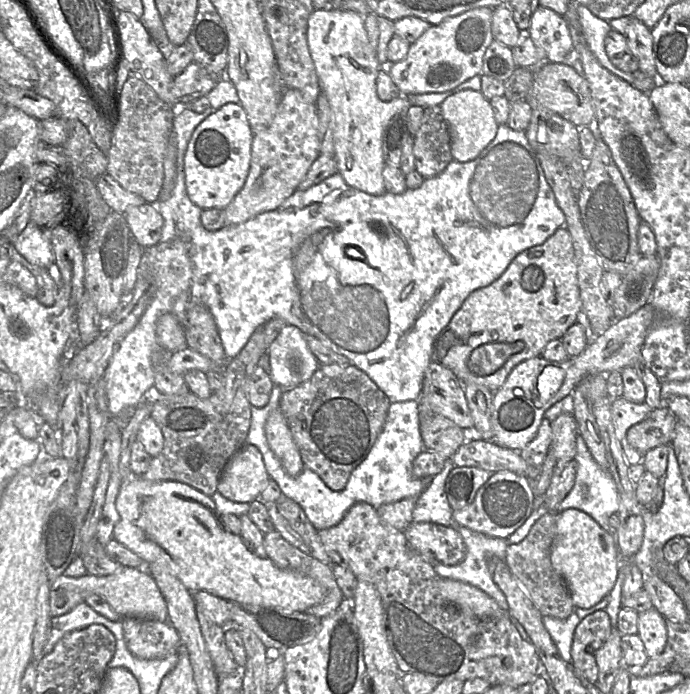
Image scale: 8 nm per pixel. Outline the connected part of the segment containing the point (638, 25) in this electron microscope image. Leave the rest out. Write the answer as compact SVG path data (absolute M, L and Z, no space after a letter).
M630 16L624 35L628 48L638 61L639 70L655 79L656 86L667 83L656 70L651 30L634 16Z

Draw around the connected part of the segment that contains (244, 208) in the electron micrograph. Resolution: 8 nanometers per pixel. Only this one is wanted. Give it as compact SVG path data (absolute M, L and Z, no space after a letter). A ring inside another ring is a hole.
M285 90L270 125L253 134L249 172L241 190L224 209L225 225L242 223L279 207L297 190L319 157L320 147L316 104L305 101L299 90Z

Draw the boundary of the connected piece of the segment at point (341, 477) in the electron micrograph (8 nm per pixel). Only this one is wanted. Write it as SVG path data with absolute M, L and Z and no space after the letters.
M321 364L309 380L283 390L279 402L304 468L315 472L333 491L343 490L351 472L366 458L391 404L365 372L337 364Z

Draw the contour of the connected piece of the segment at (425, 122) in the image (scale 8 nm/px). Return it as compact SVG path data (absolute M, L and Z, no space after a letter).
M440 106L424 109L420 128L414 136L415 170L424 179L441 173L452 161L451 135Z

